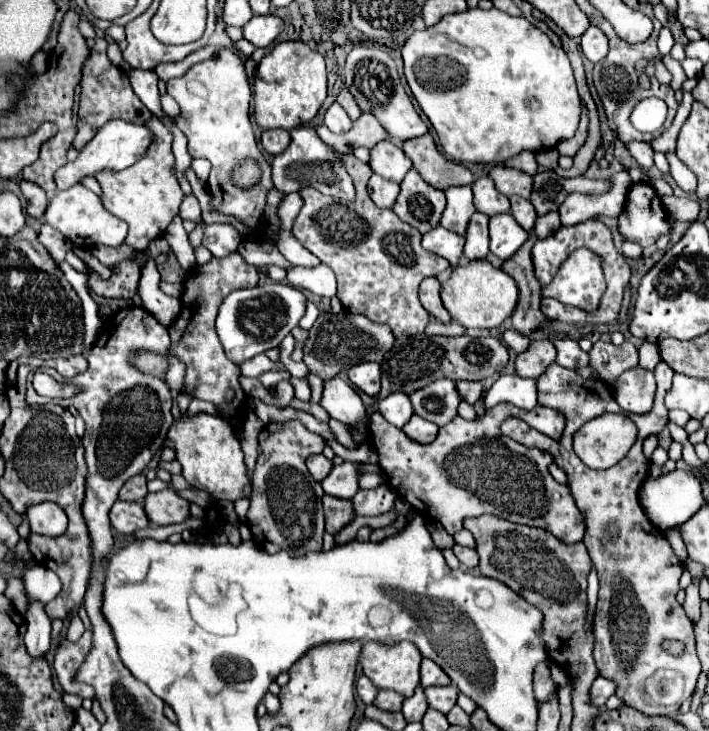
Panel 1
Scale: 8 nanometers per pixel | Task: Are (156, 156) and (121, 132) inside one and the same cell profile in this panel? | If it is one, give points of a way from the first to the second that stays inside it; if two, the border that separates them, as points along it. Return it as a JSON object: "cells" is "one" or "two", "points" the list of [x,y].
{"cells":"two","points":[[106,170],[120,171],[127,169],[127,167],[132,167],[145,156],[154,137],[153,130],[149,129],[147,124]]}

